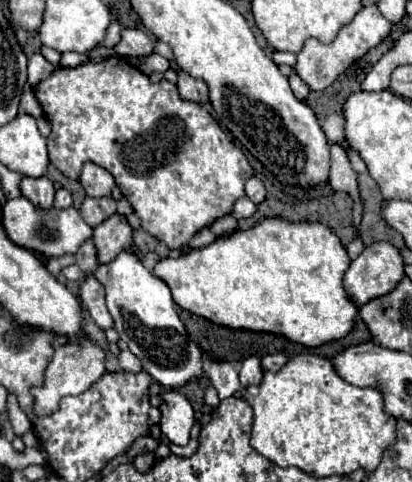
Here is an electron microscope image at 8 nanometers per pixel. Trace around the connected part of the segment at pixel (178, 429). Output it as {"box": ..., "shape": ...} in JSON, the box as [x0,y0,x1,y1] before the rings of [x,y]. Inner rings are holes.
{"box":[161,391,195,445],"shape":[[[167,391],[163,393],[163,405],[161,409],[161,431],[165,433],[165,437],[175,443],[175,445],[187,445],[189,443],[189,433],[191,427],[195,423],[193,417],[193,407],[187,401],[187,397],[183,397],[179,391]]]}

